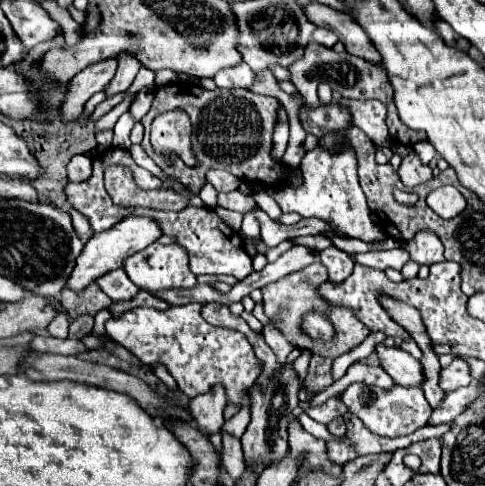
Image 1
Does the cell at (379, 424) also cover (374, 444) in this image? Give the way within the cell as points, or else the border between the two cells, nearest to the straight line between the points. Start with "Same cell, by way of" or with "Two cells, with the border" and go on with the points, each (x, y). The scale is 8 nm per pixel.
Two cells, with the border (349, 412), (361, 419), (372, 431), (372, 434), (376, 436), (390, 438), (407, 436), (427, 425)

